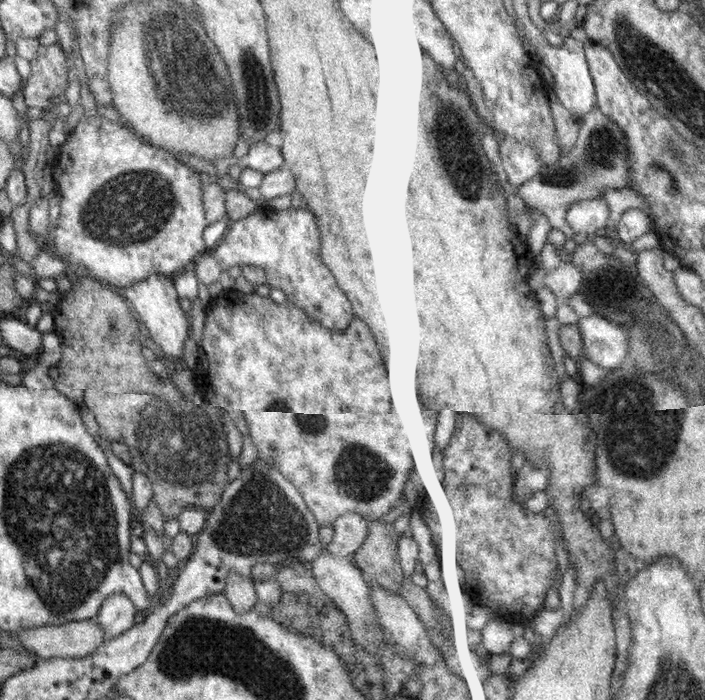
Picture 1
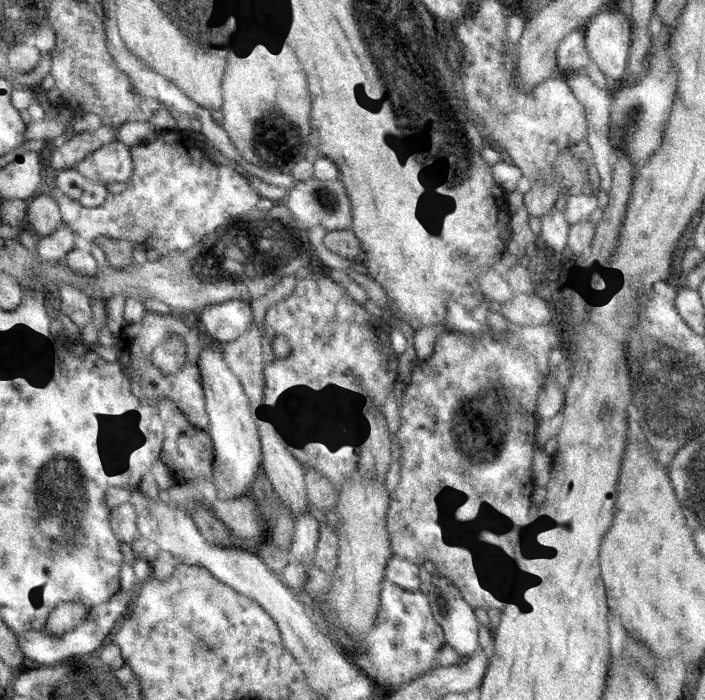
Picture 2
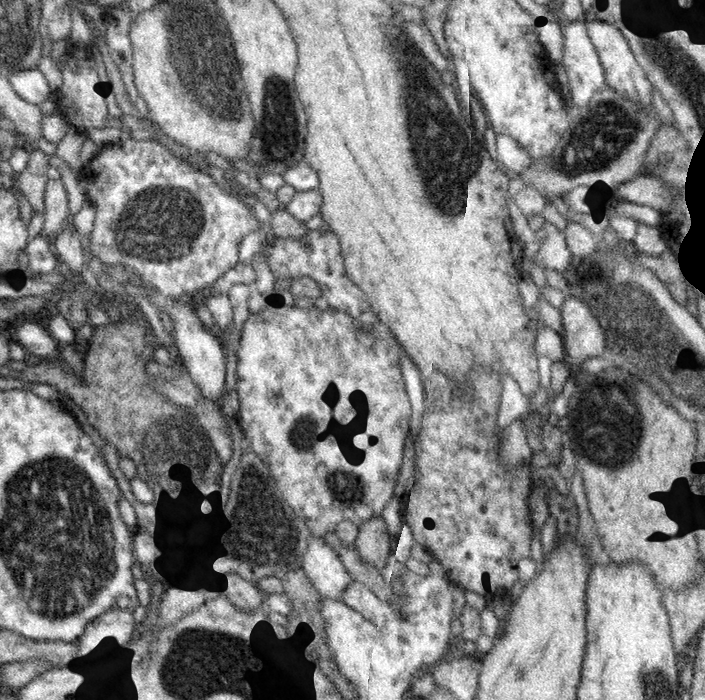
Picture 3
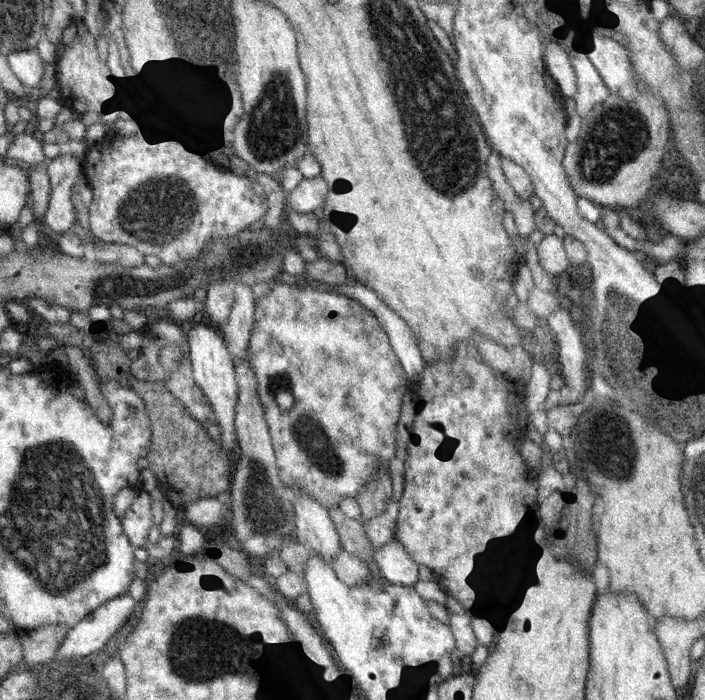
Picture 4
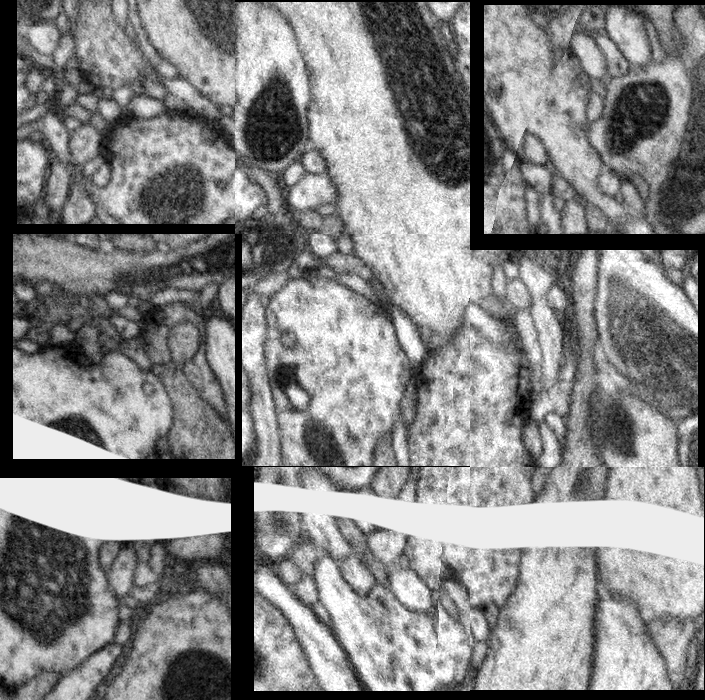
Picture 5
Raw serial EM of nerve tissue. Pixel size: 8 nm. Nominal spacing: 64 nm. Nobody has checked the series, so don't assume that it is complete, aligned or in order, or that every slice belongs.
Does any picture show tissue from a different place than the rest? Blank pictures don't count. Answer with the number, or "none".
none

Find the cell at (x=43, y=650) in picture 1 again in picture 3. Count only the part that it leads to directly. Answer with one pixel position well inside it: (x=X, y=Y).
(x=1, y=647)

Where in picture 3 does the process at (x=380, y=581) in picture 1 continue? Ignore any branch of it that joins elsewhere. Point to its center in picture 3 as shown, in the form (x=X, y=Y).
(x=373, y=546)

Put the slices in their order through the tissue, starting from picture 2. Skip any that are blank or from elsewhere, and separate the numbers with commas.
2, 5, 4, 3, 1

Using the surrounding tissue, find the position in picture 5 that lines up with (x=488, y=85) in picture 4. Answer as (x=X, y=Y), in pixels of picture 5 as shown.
(x=502, y=83)

